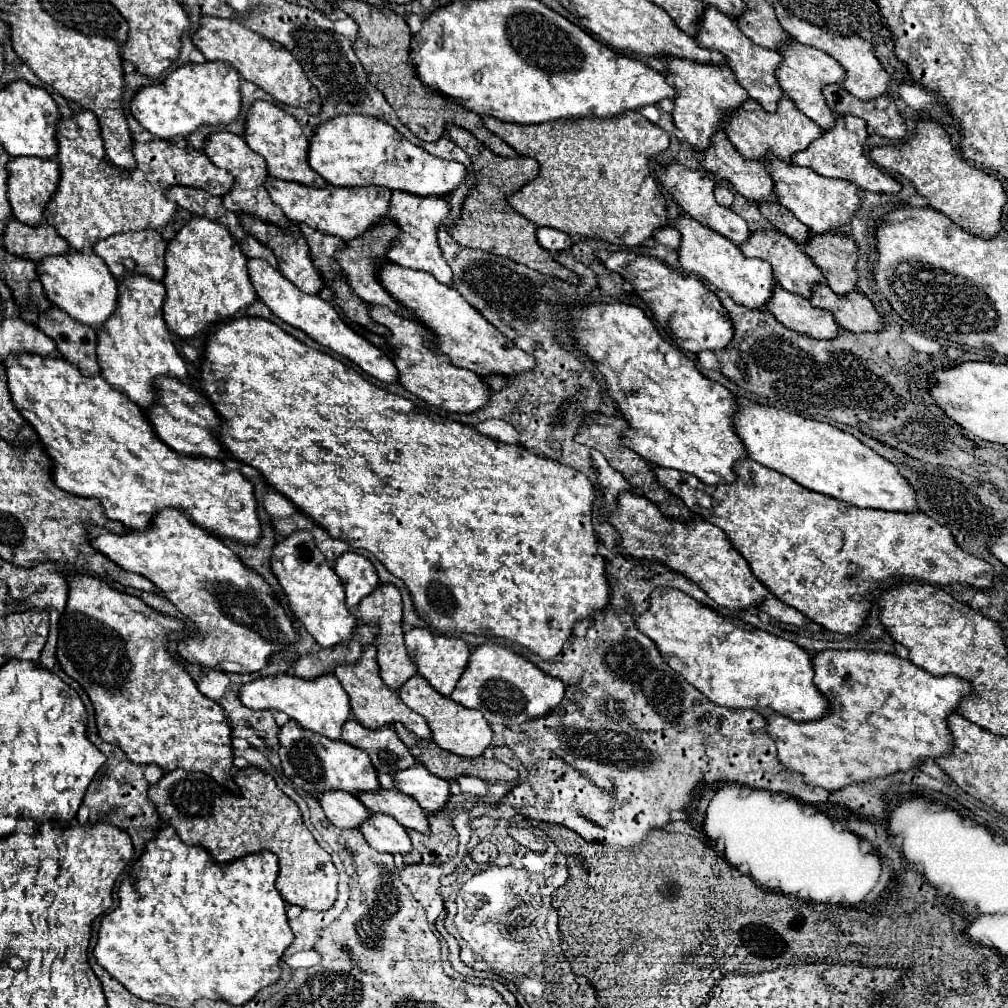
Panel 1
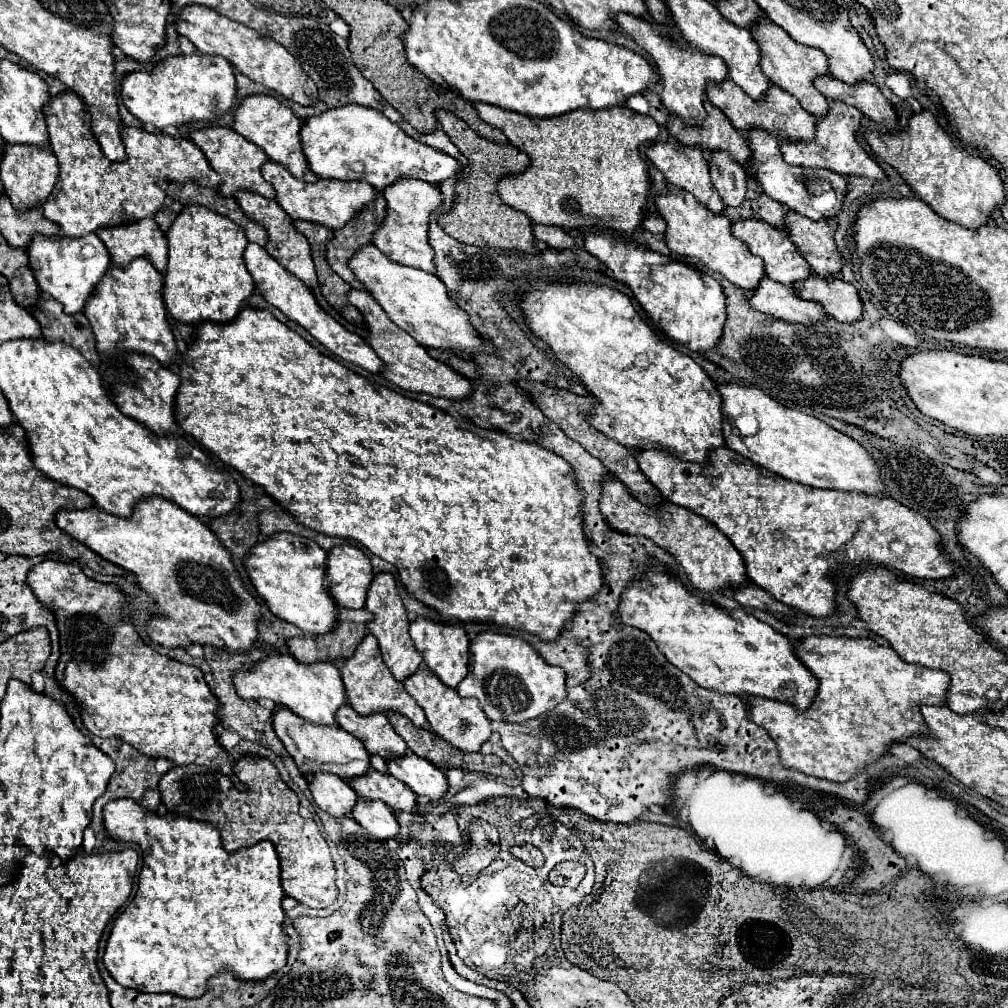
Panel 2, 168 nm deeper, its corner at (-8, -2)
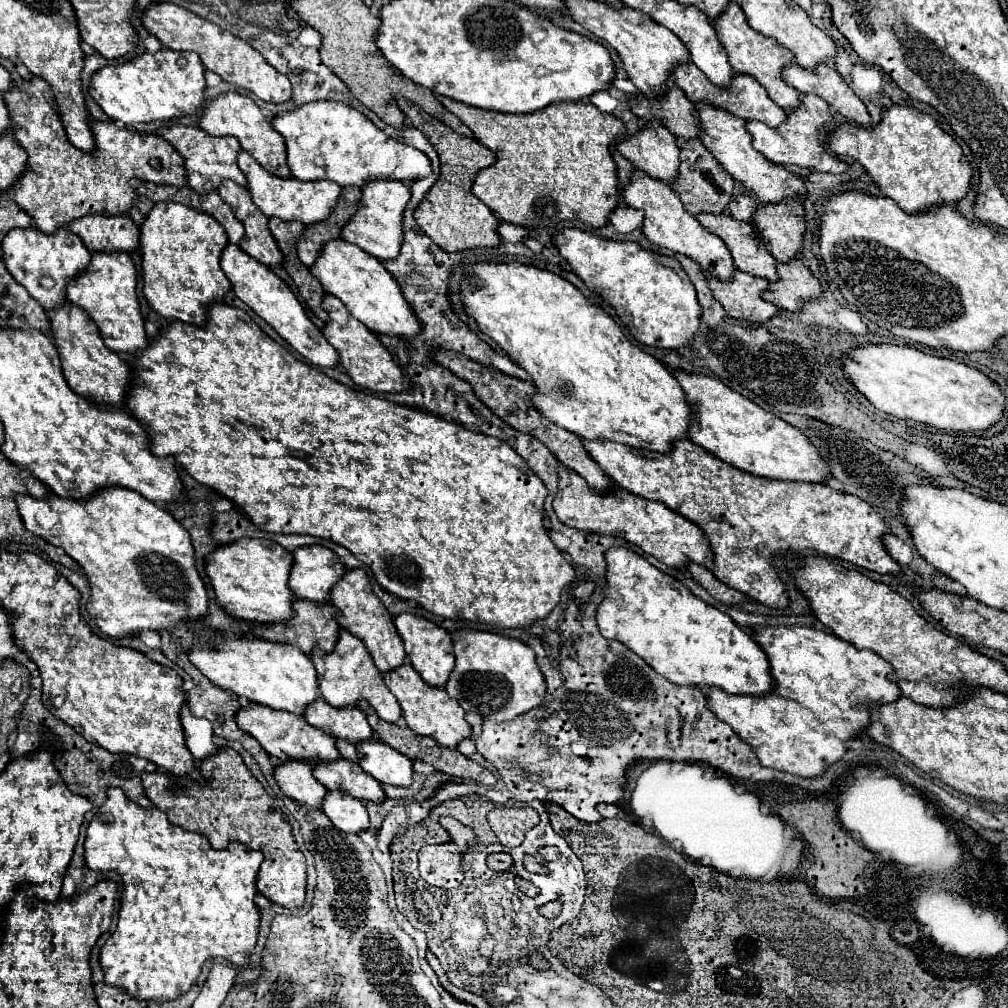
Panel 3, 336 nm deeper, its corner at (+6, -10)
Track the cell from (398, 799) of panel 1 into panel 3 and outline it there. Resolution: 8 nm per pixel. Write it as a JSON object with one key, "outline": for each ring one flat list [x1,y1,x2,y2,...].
{"outline":[[338,759,334,761,334,765,322,765,322,769,314,769,314,777,328,791,344,791,360,801,372,801,372,803,386,801,382,785,352,761]]}

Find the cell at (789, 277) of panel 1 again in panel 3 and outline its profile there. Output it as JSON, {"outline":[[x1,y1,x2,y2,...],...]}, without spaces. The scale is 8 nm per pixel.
{"outline":[[708,213,708,215,698,215,696,219,704,225,704,229,714,233,728,245,736,269,746,271,754,277,778,281,776,273,778,261,772,257,772,253,768,251,766,243,754,229,754,225,738,221,728,213,720,215]]}

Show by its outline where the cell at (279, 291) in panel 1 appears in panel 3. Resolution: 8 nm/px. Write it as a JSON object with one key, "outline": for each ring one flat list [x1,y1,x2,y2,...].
{"outline":[[226,245,222,259,220,259,222,271,232,283,234,295,244,301,250,309,254,309,256,315,260,315,268,325,272,325,280,337,284,337,302,357,306,357,310,363,320,367,334,367,338,363,338,353,332,349,332,345,326,341,326,337,320,333,320,329,306,317,302,305,294,297,292,289,268,267,264,267,260,261,244,253,238,245]]}

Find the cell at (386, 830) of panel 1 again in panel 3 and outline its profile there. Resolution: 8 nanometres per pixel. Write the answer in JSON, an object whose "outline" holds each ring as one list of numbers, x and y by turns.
{"outline":[[328,791,326,801,322,803,322,811,344,833,360,833,370,827,366,805,346,793]]}

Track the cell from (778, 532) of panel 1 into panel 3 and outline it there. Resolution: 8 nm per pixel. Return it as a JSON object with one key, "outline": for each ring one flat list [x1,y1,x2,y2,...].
{"outline":[[582,439,582,443,620,487,638,497,660,501,702,527,716,559,712,573,722,583,768,607,786,609,790,603,786,585,774,567,774,557,782,551,814,551,868,571,902,573,900,563,890,557,884,545,884,535,890,533,886,521,854,495,834,491,828,485,760,479,724,463,690,439,676,441,668,455,612,441]]}

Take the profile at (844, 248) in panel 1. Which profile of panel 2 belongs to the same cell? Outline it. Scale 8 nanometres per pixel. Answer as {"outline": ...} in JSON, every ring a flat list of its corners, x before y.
{"outline":[[788,211,784,225,800,255,820,277,834,277,842,269,842,257,834,243,832,219,812,221,796,211]]}

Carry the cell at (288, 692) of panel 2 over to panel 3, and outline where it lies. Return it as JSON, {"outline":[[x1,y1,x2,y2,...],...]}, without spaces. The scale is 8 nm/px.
{"outline":[[226,639,218,647,192,647,190,661,216,687,238,697,248,697,252,703,294,713,296,717,304,717,306,709,320,697,314,663,308,655,290,645,274,645,262,639]]}

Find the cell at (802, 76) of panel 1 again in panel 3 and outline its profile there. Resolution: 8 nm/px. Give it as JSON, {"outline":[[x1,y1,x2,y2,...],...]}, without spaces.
{"outline":[[730,3,726,7,726,11,714,21,714,27,718,31,718,37,722,41,722,45,726,47,728,51,728,61,734,69,734,73,742,73,742,75,750,75,754,77,756,81,760,81,764,85,764,89,768,91,768,95,772,97,774,103,778,103,782,109,790,111,790,109,796,109,800,105,800,93,792,87,788,87,782,79,782,71,784,67,792,65,792,53,778,45,772,37,766,37,758,31,754,31,748,23,746,23,746,17,740,9,738,3]]}

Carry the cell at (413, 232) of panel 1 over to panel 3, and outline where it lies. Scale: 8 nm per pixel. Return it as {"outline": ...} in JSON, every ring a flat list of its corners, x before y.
{"outline":[[370,181,366,189,362,189,362,201,356,215,342,229,342,239,360,247,362,251,374,255,380,261,392,261,400,253,402,245,402,221,404,209,410,201,410,187,402,181]]}

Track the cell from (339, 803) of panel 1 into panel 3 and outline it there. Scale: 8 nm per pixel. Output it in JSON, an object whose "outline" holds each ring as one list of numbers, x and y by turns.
{"outline":[[302,761,284,763,276,767,274,777,286,797,294,799,300,805,306,805,310,811,322,807,328,791,320,781,316,781,310,765,302,765]]}

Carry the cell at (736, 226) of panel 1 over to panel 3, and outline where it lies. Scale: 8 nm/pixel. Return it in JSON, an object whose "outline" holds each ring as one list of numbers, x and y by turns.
{"outline":[[652,121,636,137,618,143,618,151,632,163,634,169,648,173,650,177,674,185,680,167,680,149,676,137,662,127,660,121]]}

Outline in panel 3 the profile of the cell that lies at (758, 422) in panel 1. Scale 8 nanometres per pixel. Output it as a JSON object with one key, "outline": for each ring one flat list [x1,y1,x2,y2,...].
{"outline":[[678,371,674,375,686,391,690,407,694,407,688,437,696,445,756,477,802,483,824,483,832,477,830,465,822,459,818,449,800,429,728,389,716,377,688,375,684,371]]}

